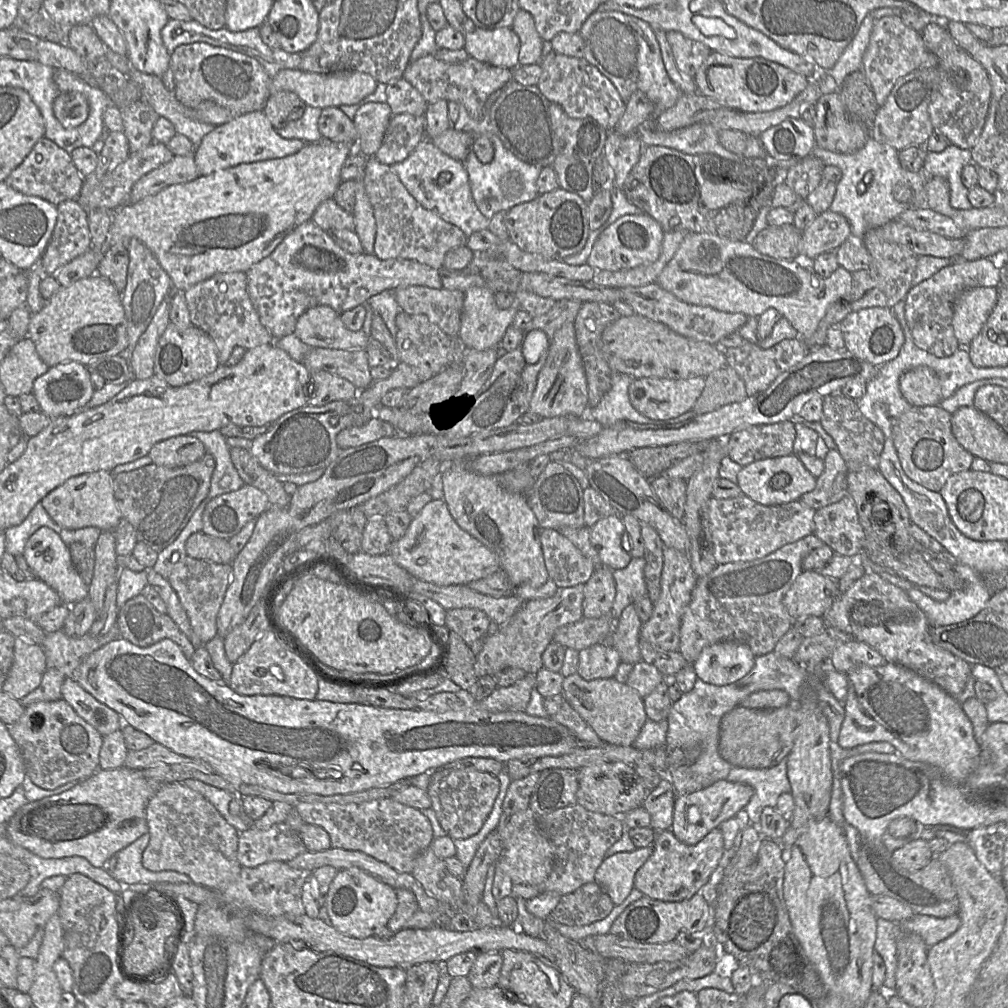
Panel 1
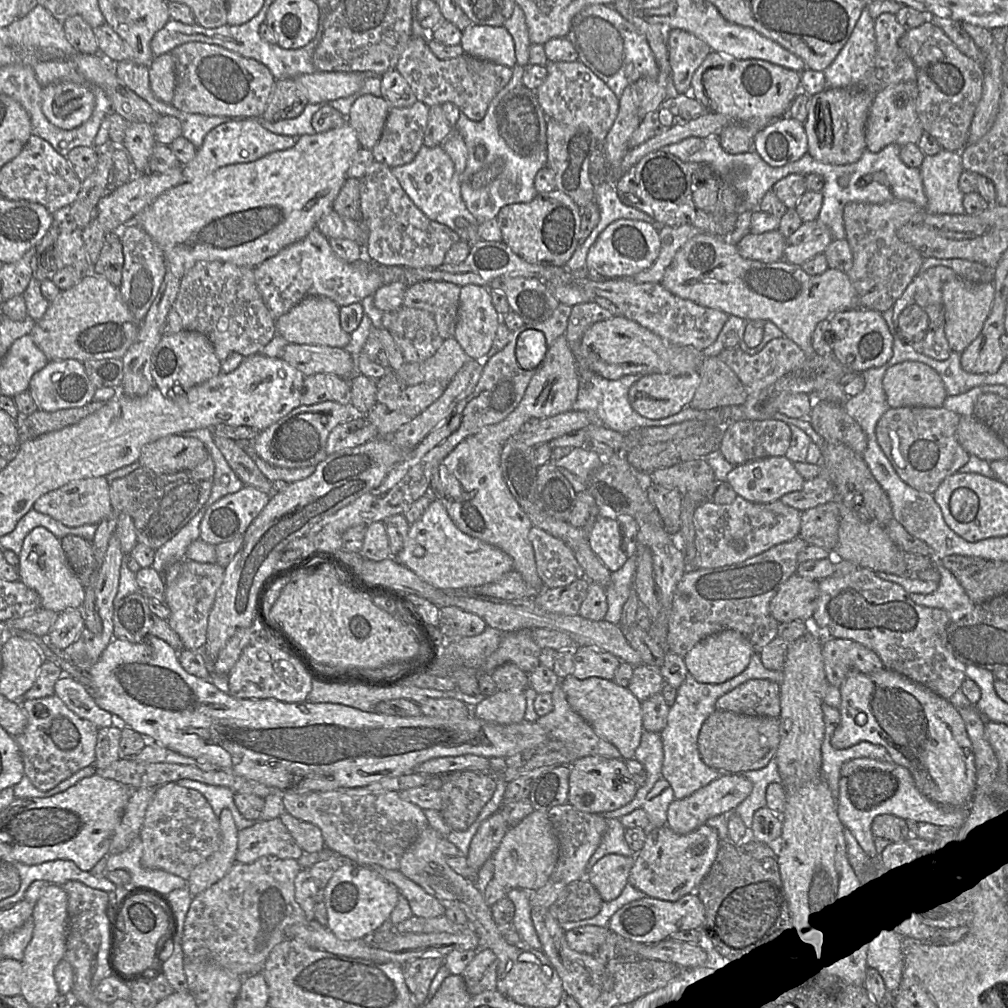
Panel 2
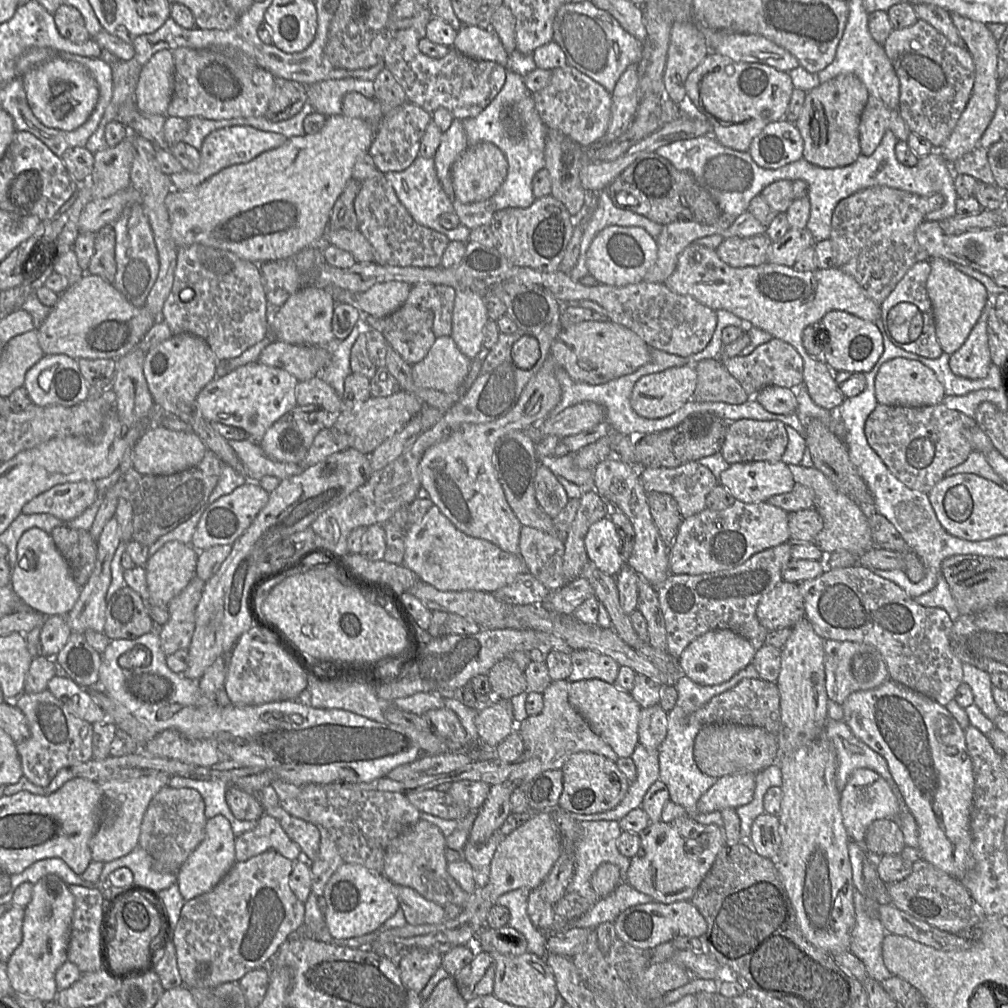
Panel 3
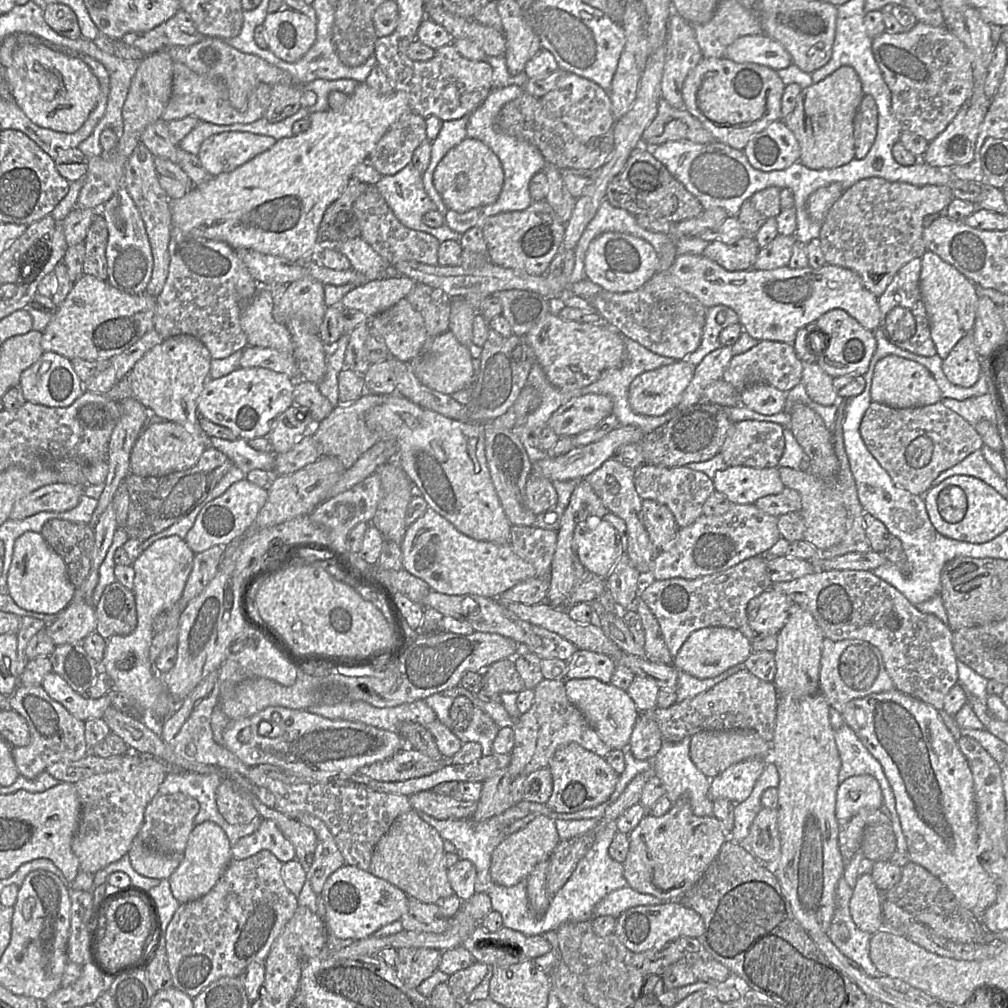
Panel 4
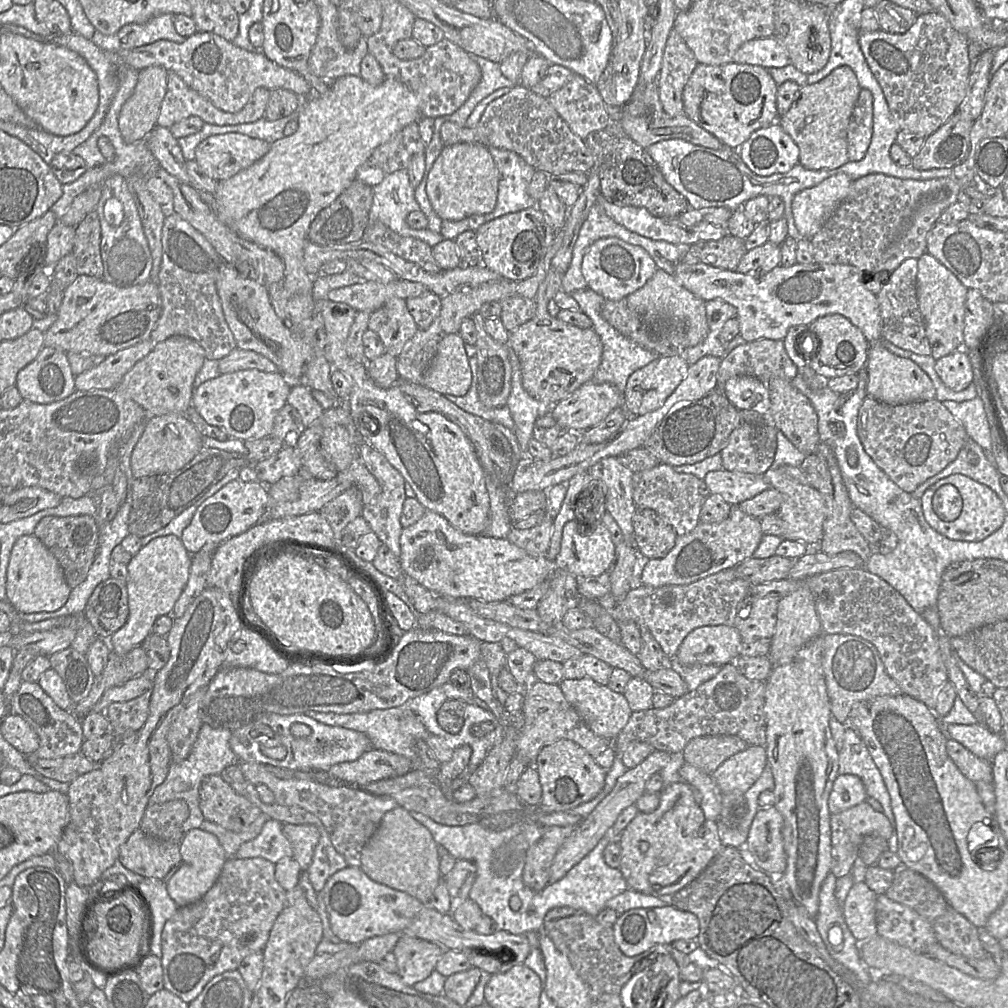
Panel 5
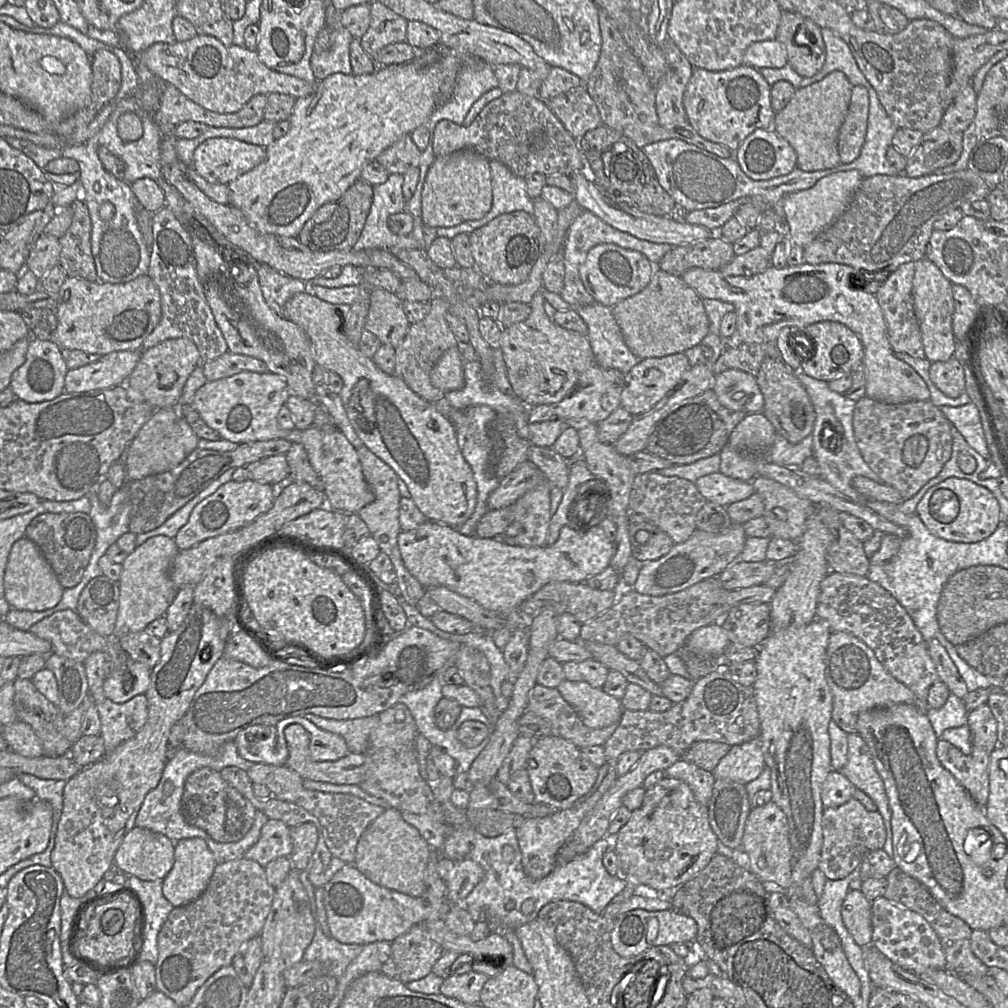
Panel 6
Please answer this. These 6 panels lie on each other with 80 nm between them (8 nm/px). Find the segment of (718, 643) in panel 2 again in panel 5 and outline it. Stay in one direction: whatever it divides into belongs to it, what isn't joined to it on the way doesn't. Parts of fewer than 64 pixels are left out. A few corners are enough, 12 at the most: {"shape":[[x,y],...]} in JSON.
{"shape":[[698,627],[682,641],[683,665],[725,665],[743,646],[737,629]]}

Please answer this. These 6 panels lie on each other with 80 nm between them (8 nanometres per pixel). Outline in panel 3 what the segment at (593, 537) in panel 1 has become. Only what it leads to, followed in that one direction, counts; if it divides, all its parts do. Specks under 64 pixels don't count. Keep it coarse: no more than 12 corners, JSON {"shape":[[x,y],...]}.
{"shape":[[608,516],[585,536],[588,559],[615,576],[625,564],[619,528]]}

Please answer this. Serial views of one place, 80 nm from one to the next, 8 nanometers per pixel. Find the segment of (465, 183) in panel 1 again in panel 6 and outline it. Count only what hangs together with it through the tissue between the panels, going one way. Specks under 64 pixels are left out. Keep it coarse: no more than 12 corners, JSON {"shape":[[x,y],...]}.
{"shape":[[404,175],[373,185],[365,224],[390,230],[390,215],[406,211]]}

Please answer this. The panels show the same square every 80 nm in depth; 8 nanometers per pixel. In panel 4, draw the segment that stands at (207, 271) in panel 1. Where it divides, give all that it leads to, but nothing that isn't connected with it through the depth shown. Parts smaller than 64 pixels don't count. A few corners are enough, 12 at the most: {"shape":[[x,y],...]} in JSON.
{"shape":[[341,108],[170,200],[171,225],[289,261],[411,109]]}

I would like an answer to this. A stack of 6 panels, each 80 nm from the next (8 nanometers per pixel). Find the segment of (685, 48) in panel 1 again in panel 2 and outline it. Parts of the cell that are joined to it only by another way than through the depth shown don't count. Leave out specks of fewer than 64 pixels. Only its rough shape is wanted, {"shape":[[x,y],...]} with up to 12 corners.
{"shape":[[667,30],[671,92],[689,94],[712,50],[695,35]]}

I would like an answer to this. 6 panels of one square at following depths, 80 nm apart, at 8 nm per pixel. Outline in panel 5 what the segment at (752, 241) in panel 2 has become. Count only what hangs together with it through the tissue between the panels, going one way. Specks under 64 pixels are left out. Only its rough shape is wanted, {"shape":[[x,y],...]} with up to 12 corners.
{"shape":[[727,235],[690,246],[681,259],[735,271],[745,239]]}

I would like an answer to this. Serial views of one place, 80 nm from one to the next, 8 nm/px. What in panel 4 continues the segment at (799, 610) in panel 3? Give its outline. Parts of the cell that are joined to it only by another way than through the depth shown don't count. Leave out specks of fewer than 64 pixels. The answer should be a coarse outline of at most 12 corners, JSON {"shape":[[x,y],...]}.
{"shape":[[773,589],[746,613],[757,634],[777,634],[794,602]]}

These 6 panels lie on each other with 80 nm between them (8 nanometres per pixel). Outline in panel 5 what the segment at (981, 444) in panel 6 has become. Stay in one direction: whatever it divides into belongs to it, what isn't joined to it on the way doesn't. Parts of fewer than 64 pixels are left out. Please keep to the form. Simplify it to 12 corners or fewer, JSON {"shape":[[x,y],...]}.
{"shape":[[980,397],[941,403],[984,452],[990,427]]}

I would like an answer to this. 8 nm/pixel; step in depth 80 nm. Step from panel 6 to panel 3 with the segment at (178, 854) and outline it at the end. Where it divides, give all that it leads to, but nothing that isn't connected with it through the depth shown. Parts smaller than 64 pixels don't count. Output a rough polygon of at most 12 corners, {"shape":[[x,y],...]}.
{"shape":[[227,818],[204,839],[176,872],[186,902],[209,892],[236,862]]}

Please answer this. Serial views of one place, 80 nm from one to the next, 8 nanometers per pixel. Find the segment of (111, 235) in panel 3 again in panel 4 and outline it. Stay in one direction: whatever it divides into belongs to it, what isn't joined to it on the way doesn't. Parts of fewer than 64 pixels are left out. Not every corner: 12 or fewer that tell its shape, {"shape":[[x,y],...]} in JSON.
{"shape":[[97,215],[83,240],[83,274],[107,281],[107,224]]}

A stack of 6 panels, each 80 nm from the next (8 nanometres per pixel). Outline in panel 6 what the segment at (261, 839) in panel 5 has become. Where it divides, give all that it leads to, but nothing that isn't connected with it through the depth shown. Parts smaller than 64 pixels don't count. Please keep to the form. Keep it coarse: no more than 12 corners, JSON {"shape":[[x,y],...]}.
{"shape":[[269,819],[244,858],[265,867],[293,849],[290,827]]}

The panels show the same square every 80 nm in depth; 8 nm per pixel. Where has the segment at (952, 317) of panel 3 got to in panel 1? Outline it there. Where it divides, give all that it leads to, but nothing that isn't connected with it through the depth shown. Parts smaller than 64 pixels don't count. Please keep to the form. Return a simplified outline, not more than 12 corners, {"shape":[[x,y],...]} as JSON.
{"shape":[[996,287],[963,291],[952,326],[960,347],[980,332],[995,306]]}

